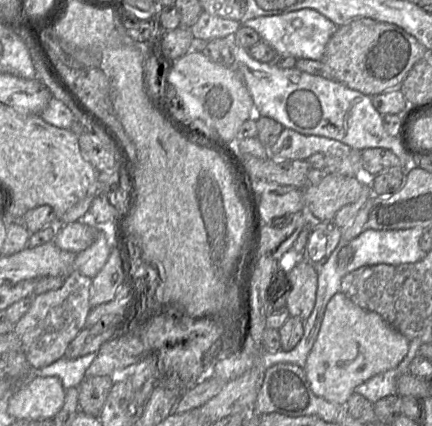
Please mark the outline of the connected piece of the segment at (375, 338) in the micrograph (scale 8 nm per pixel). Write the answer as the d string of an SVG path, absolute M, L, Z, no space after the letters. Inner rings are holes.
M339 291L326 306L317 339L304 366L311 390L327 401L345 405L358 385L396 368L407 355L409 342L380 314L361 308Z

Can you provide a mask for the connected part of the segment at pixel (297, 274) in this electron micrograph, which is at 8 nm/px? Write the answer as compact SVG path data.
M301 261L286 274L286 281L287 287L290 287L286 303L290 316L305 321L316 302L317 270L306 261Z

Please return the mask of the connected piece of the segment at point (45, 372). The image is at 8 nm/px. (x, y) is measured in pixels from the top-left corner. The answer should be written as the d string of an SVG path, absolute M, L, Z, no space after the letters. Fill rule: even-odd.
M96 353L77 358L61 357L52 364L43 368L33 368L36 376L55 376L58 377L65 389L79 387L85 378L85 372L96 357Z

